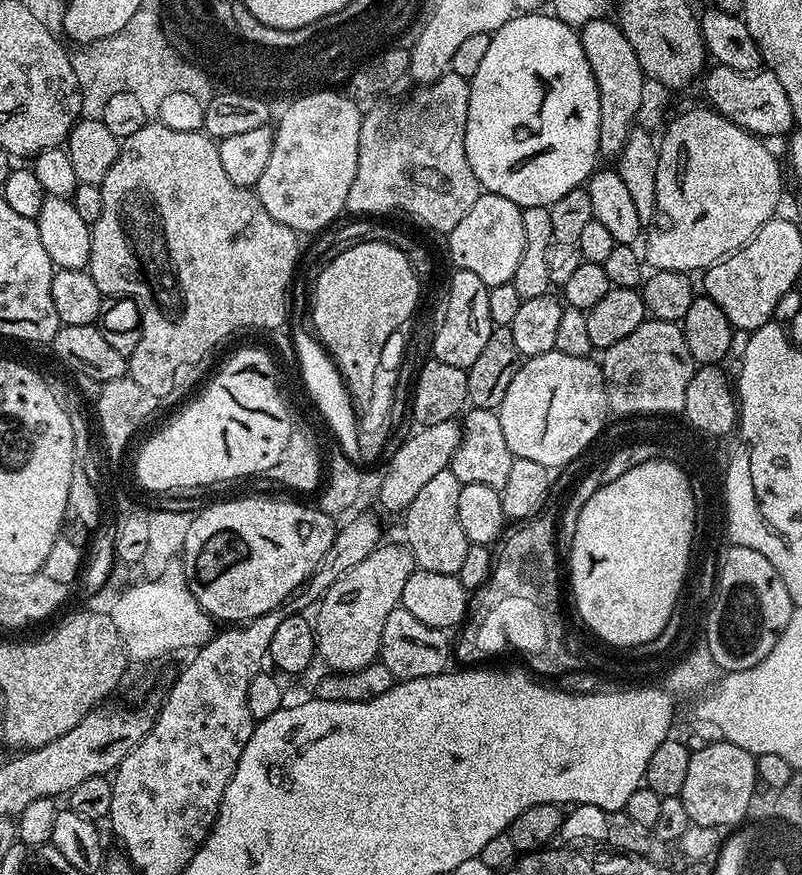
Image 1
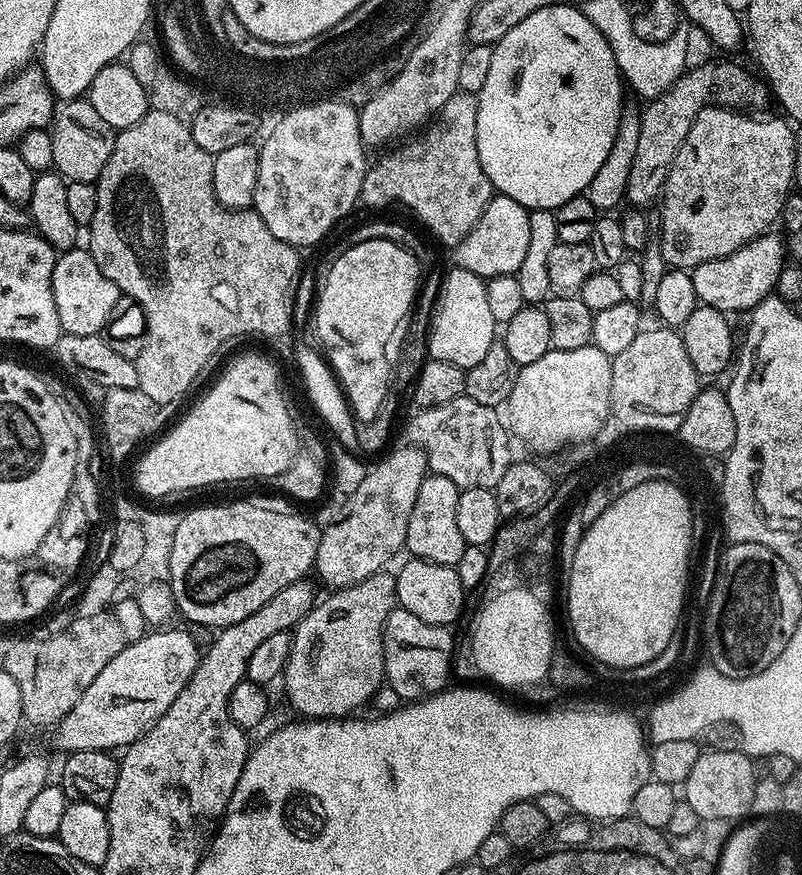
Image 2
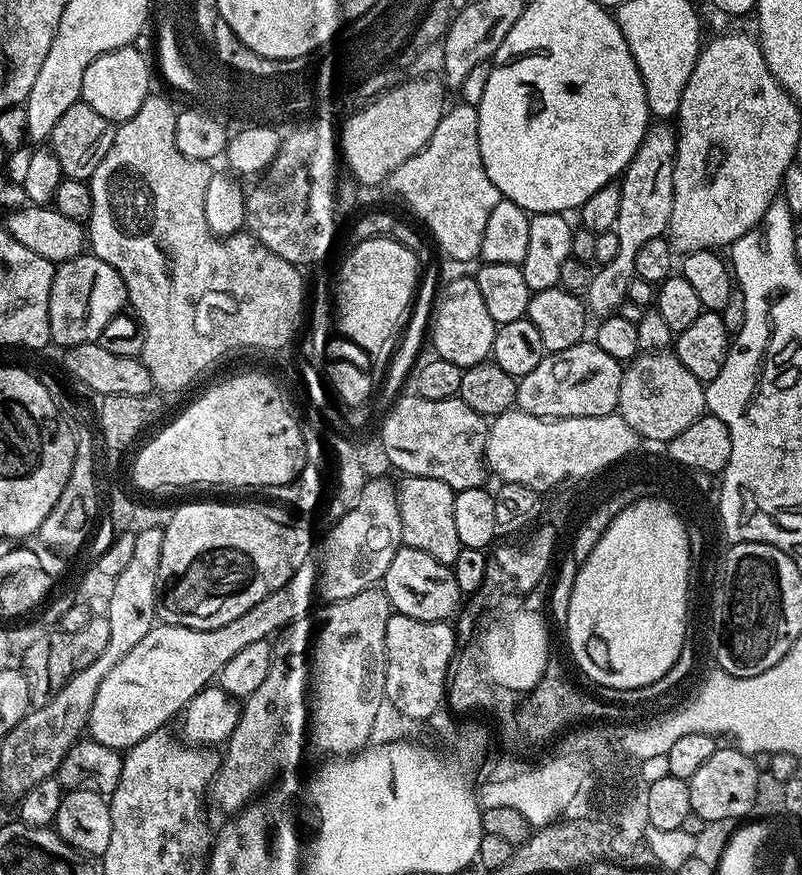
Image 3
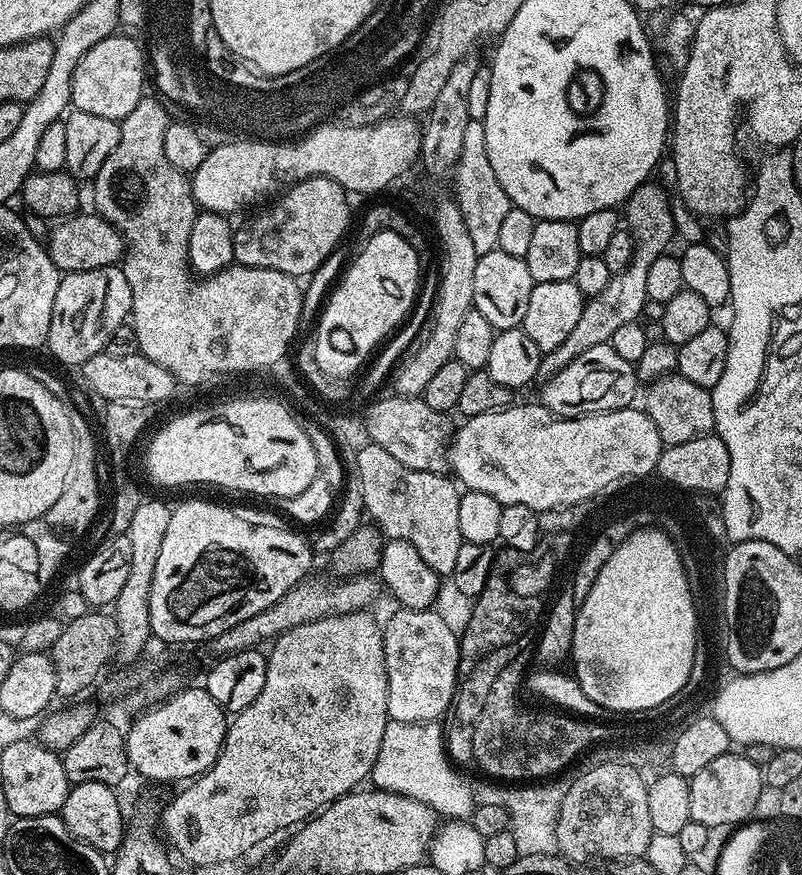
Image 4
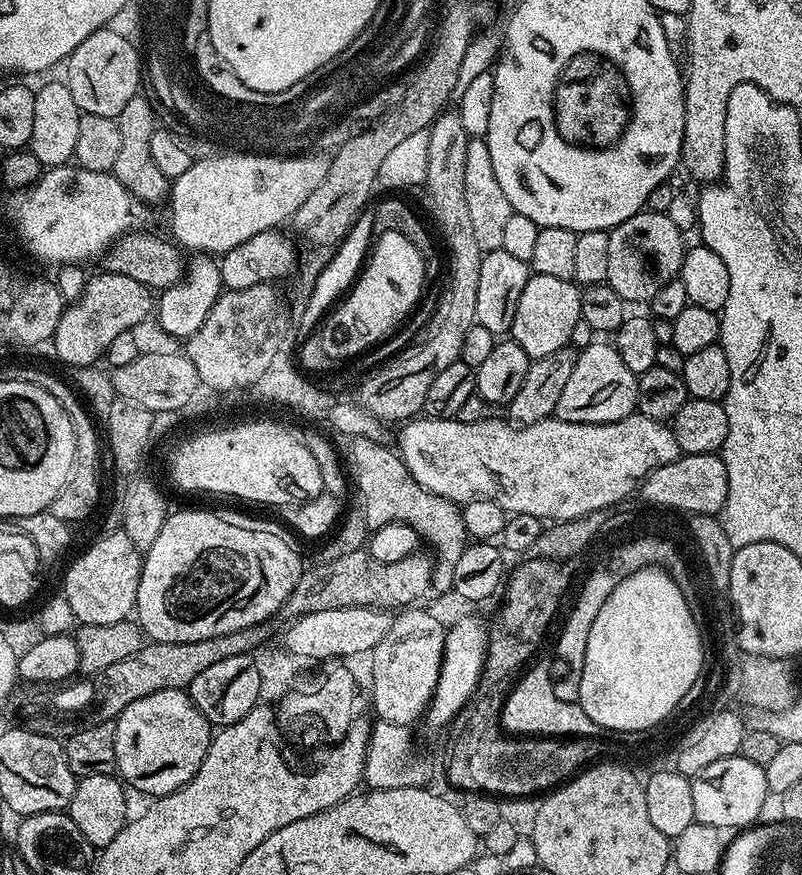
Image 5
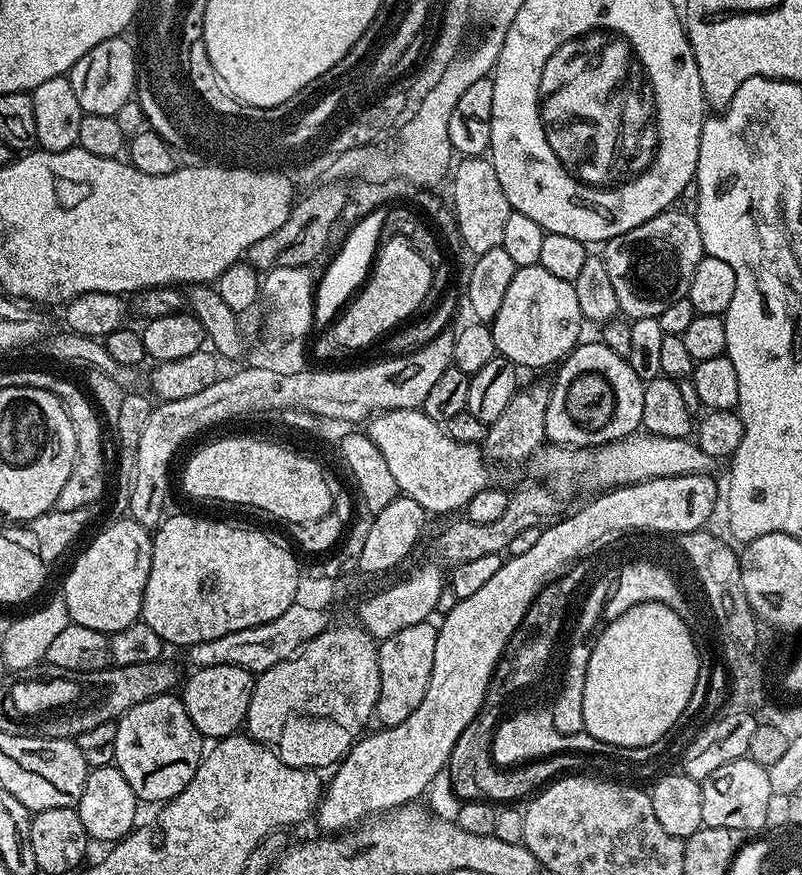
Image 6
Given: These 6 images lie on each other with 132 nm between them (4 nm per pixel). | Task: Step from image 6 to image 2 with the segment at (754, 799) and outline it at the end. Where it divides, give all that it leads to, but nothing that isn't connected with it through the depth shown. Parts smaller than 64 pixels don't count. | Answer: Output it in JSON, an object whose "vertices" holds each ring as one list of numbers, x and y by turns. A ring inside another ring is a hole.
{"vertices":[[743,750,701,751,698,762,694,762,694,770,690,770,690,778,686,778,682,785,682,798,693,808,694,814,700,816,701,821,726,818,740,822,749,815,756,784,751,760,752,757]]}

